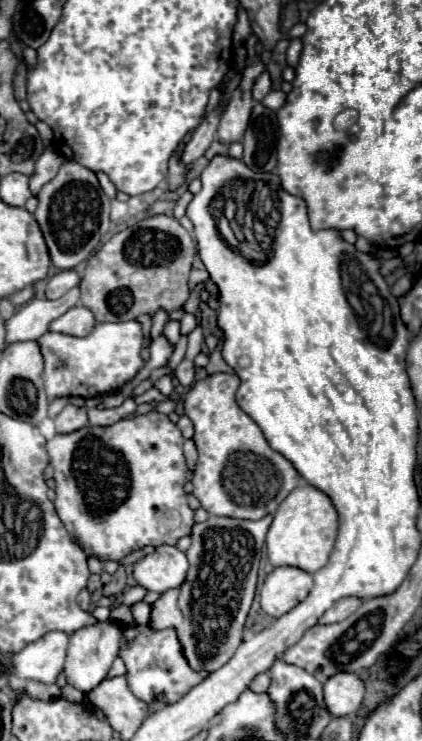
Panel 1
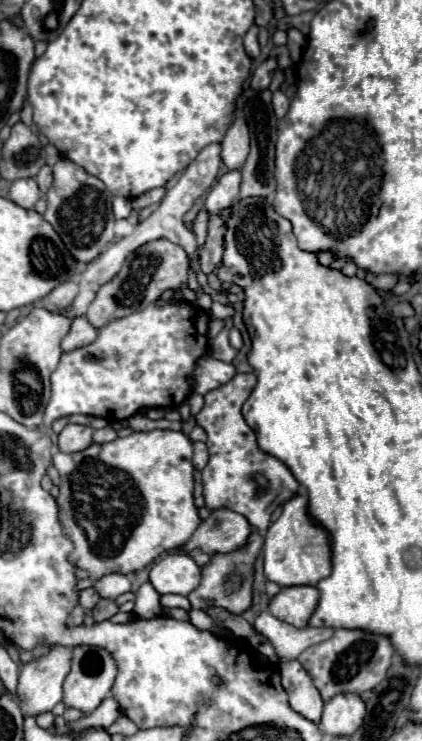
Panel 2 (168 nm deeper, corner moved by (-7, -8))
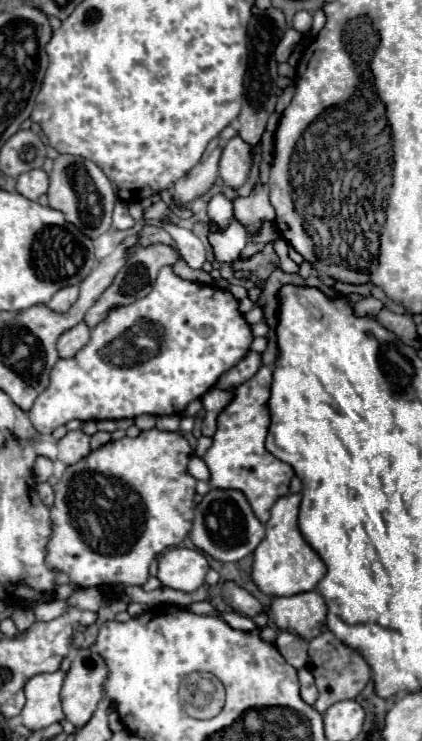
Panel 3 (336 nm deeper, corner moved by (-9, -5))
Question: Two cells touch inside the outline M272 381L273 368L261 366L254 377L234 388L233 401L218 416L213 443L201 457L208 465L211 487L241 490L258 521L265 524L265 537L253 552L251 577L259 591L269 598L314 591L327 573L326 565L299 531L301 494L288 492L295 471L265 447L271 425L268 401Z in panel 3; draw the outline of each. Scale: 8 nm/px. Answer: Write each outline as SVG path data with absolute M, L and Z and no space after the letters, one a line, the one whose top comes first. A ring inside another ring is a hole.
M261 366L246 383L234 388L231 403L218 416L217 431L213 443L201 458L210 471L209 483L212 488L238 489L245 493L258 521L268 522L274 503L289 495L291 479L295 471L284 461L274 457L265 447L271 425L268 401L271 395L273 368Z
M290 493L285 497L280 497L274 503L268 522L265 523L265 537L253 552L252 581L259 591L269 598L290 597L298 593L314 591L327 573L326 565L318 553L300 534L298 525L300 502L300 493Z

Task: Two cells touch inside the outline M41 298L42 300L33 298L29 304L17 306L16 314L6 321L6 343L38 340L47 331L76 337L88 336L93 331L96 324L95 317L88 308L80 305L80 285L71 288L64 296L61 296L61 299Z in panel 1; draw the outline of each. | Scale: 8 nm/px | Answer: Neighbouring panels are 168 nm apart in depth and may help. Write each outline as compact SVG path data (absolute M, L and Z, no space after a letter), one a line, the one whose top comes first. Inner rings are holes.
M80 285L67 291L61 299L42 300L33 298L25 306L17 306L16 314L6 321L6 343L38 340L47 331L53 320L67 310L80 305Z
M77 305L53 320L49 331L67 334L69 336L84 337L93 331L95 317L85 306Z

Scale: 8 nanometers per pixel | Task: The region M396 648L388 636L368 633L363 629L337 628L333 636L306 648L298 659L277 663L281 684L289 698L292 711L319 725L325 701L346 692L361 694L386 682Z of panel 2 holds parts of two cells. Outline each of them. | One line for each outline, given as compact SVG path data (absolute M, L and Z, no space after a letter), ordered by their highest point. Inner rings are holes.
M337 628L330 639L306 648L297 660L312 677L322 699L327 701L336 694L361 694L386 682L387 673L390 672L395 657L396 648L385 634L368 633L363 629Z
M297 659L277 663L281 684L289 698L292 711L319 725L323 714L324 699L312 682L306 669Z

